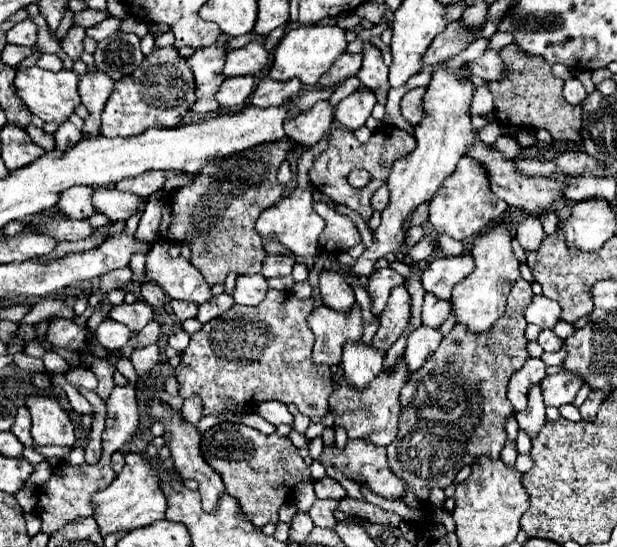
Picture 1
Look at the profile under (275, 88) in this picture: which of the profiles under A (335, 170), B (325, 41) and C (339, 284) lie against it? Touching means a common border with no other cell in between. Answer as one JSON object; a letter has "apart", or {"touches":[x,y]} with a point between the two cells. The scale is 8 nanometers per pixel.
{"A":"apart","B":{"touches":[287,79]},"C":"apart"}

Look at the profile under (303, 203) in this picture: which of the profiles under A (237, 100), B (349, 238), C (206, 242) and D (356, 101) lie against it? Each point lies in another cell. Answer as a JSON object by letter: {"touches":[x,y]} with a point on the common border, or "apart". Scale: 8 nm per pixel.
{"A":"apart","B":{"touches":[324,226]},"C":{"touches":[263,211]},"D":"apart"}

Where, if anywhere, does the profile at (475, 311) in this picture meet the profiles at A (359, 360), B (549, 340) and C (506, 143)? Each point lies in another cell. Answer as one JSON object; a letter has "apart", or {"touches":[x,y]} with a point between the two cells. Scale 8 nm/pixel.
{"A":"apart","B":"apart","C":"apart"}

